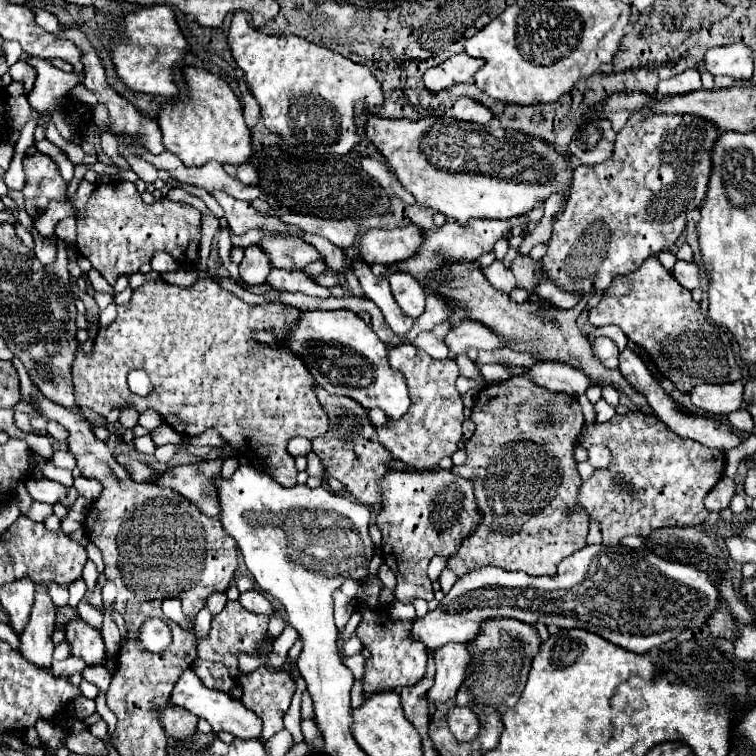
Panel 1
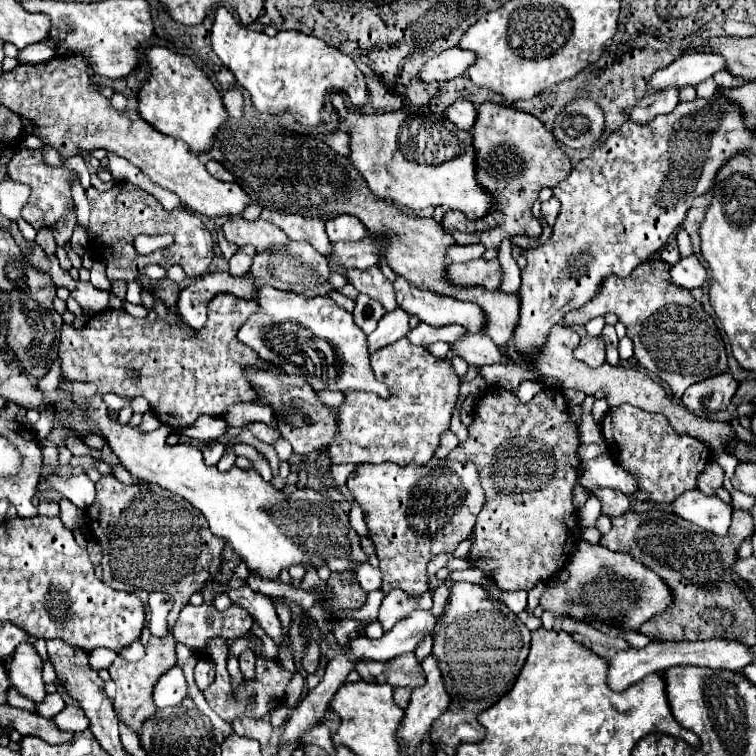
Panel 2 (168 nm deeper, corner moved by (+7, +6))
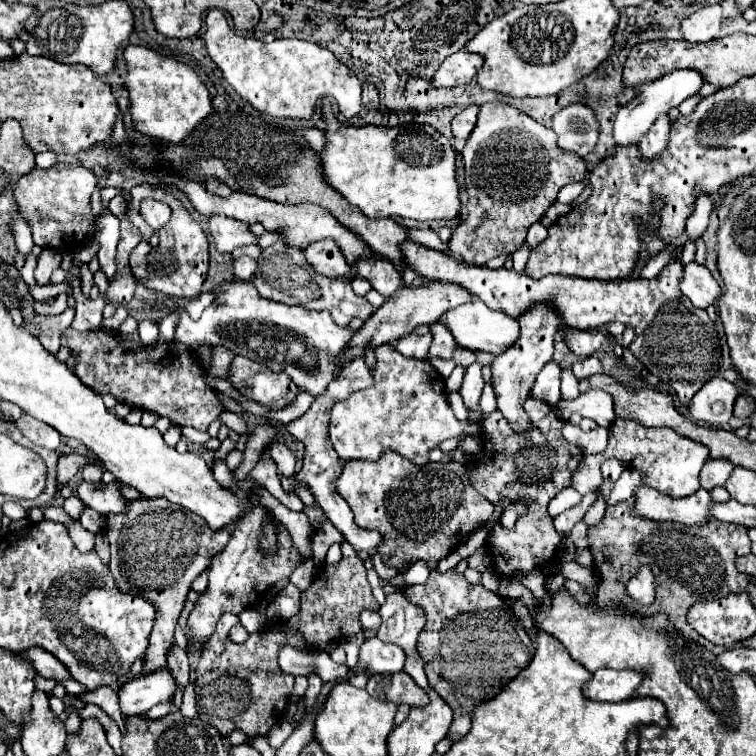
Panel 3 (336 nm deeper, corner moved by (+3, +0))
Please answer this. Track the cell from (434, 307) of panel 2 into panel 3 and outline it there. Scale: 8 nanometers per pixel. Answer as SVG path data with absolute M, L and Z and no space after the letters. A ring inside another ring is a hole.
M472 300L468 304L462 304L454 310L448 310L440 322L452 332L454 340L462 346L462 348L468 348L468 350L484 350L484 352L490 352L494 356L500 356L504 350L508 350L510 346L516 344L518 336L520 336L520 326L518 326L518 320L516 318L506 318L504 314L498 314L494 310L490 310L484 302L478 302Z

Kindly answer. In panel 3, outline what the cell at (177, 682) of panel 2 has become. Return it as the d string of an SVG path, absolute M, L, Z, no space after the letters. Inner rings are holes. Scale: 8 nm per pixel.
M170 670L136 676L118 688L120 712L124 716L146 714L152 706L160 702L172 702L174 690L176 684Z

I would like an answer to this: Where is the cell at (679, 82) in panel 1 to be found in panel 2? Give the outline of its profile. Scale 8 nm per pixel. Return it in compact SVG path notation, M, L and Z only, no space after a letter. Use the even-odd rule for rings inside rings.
M676 86L650 92L636 102L636 106L630 112L630 120L640 122L640 124L648 122L658 114L668 114L678 102L680 102L680 90Z

